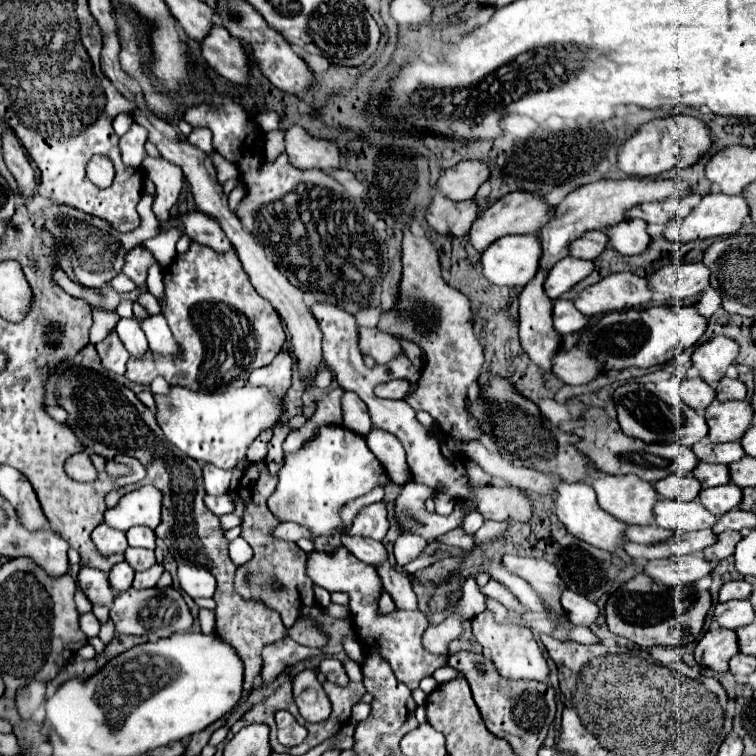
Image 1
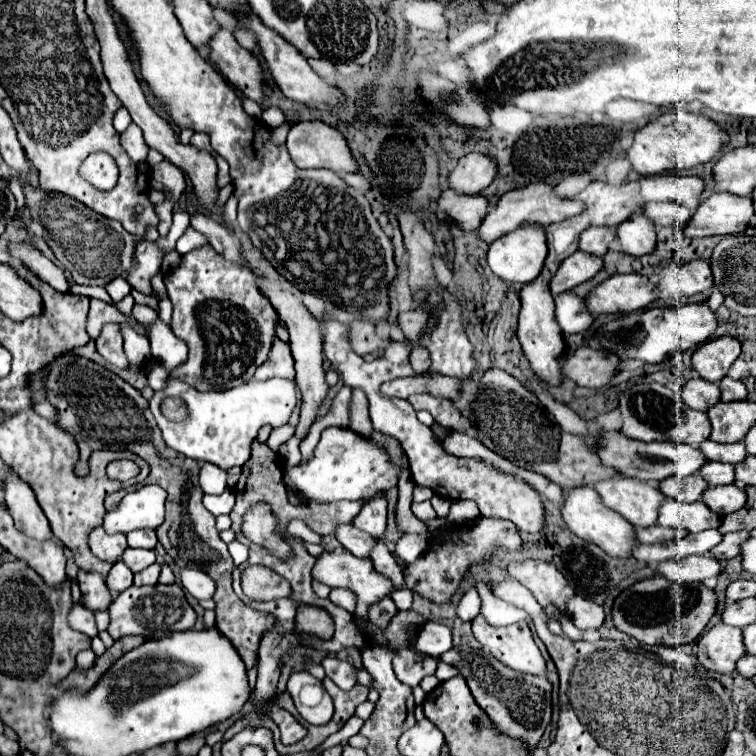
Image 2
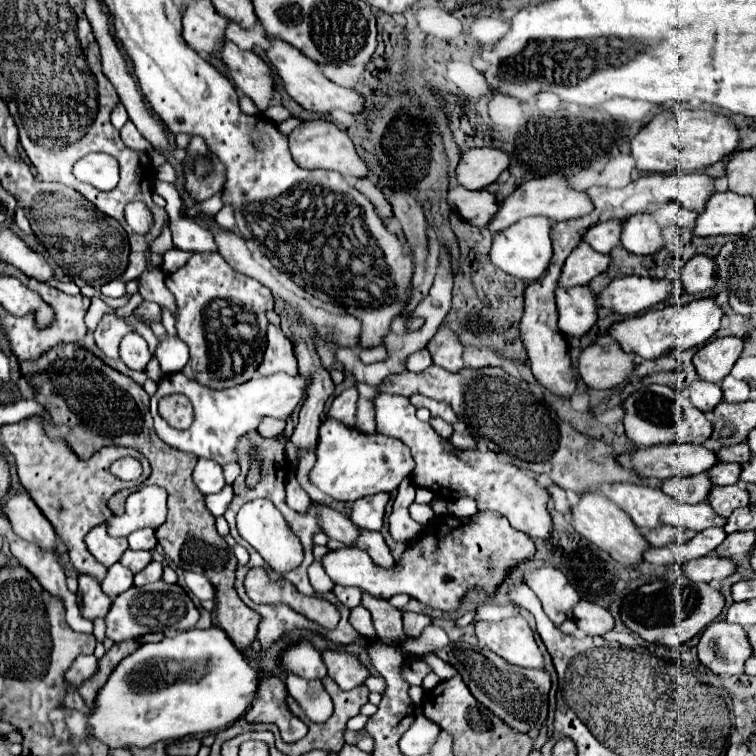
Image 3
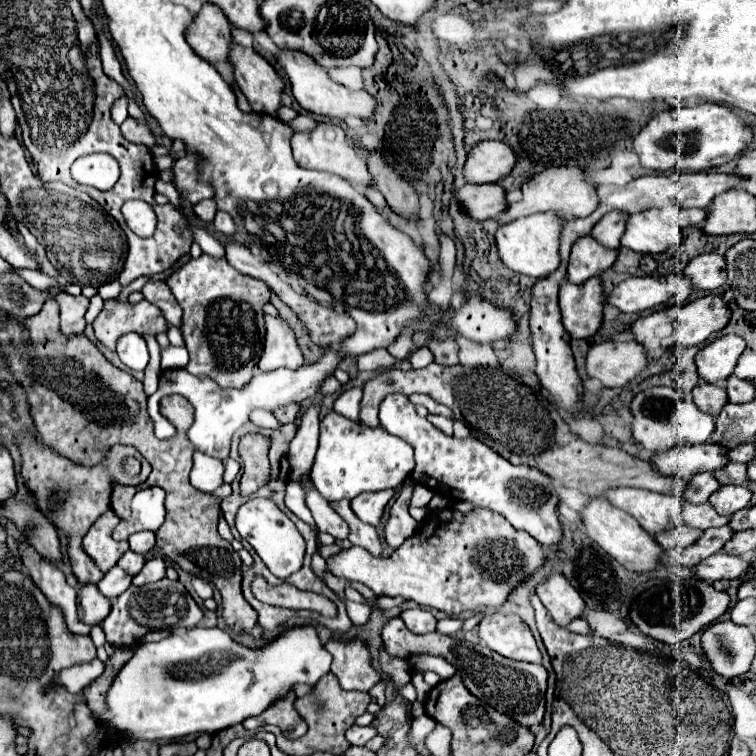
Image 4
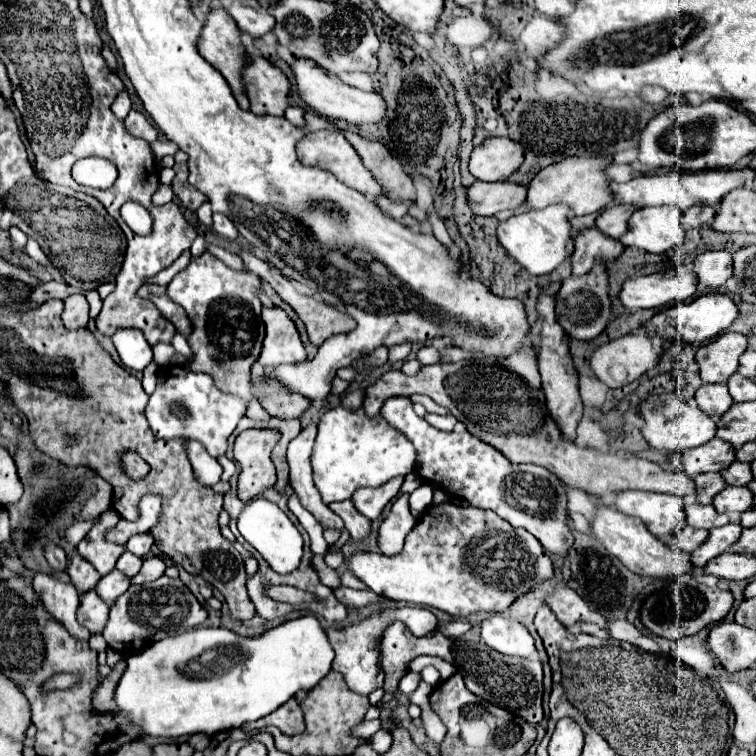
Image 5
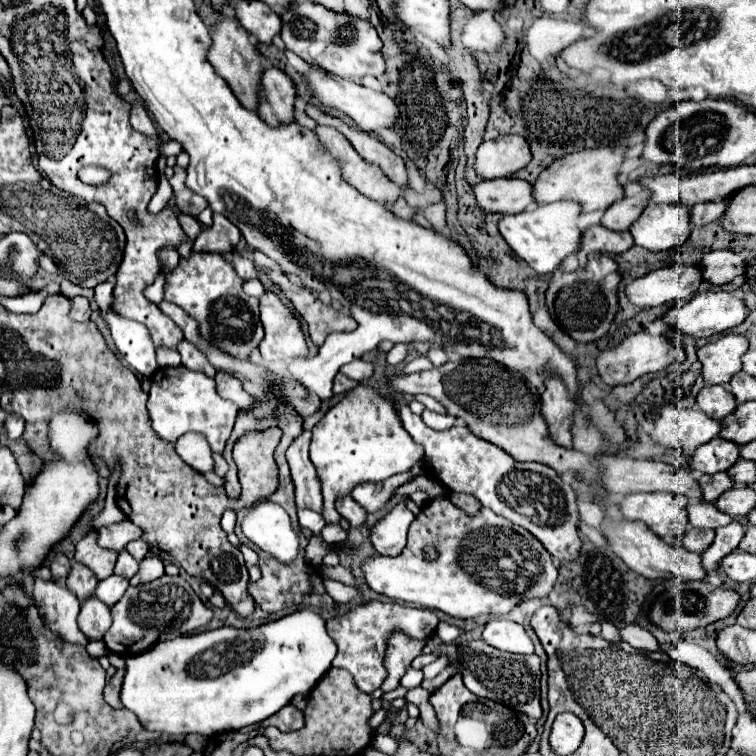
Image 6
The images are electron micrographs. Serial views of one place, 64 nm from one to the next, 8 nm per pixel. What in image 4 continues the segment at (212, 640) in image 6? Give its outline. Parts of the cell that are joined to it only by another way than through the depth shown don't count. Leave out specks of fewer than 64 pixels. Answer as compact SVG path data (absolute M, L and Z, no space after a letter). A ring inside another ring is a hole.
M312 626L284 632L278 640L262 650L238 646L228 632L220 628L190 628L184 636L172 634L160 642L140 644L134 656L120 668L106 694L106 712L98 724L110 732L124 732L128 740L174 740L188 734L214 734L242 722L248 716L264 712L276 698L290 692L296 682L316 684L330 672L332 656L320 644Z

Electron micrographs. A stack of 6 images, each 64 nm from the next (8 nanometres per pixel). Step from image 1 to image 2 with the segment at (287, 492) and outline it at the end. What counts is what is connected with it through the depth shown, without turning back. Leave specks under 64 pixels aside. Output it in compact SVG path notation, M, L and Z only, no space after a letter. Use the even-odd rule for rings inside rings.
M330 426L322 430L322 438L308 462L284 468L284 486L302 496L306 504L326 504L334 500L358 500L380 494L396 486L398 470L390 464L388 454L368 442L350 428Z

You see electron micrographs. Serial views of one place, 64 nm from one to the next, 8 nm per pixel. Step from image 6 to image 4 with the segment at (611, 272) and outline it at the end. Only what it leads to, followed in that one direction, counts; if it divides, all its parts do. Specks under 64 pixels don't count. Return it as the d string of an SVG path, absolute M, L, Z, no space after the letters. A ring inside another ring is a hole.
M594 276L584 284L564 282L560 286L562 326L572 338L592 336L602 322L604 294L600 278Z

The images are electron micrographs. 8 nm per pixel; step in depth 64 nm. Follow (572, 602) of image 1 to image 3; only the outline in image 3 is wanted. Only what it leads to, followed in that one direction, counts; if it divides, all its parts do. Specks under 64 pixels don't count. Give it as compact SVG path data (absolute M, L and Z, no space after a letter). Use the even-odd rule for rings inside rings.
M580 600L574 606L574 622L578 624L578 630L582 634L598 634L598 636L610 632L614 626L614 618L606 608L584 600Z

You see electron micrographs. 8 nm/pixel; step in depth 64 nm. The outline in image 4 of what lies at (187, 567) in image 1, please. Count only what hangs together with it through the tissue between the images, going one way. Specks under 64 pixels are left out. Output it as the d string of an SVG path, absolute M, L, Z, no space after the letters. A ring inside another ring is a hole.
M194 576L194 578L192 578L192 586L194 586L196 594L198 594L202 600L206 600L206 598L212 598L212 586L210 586L208 582L204 582L202 578Z

